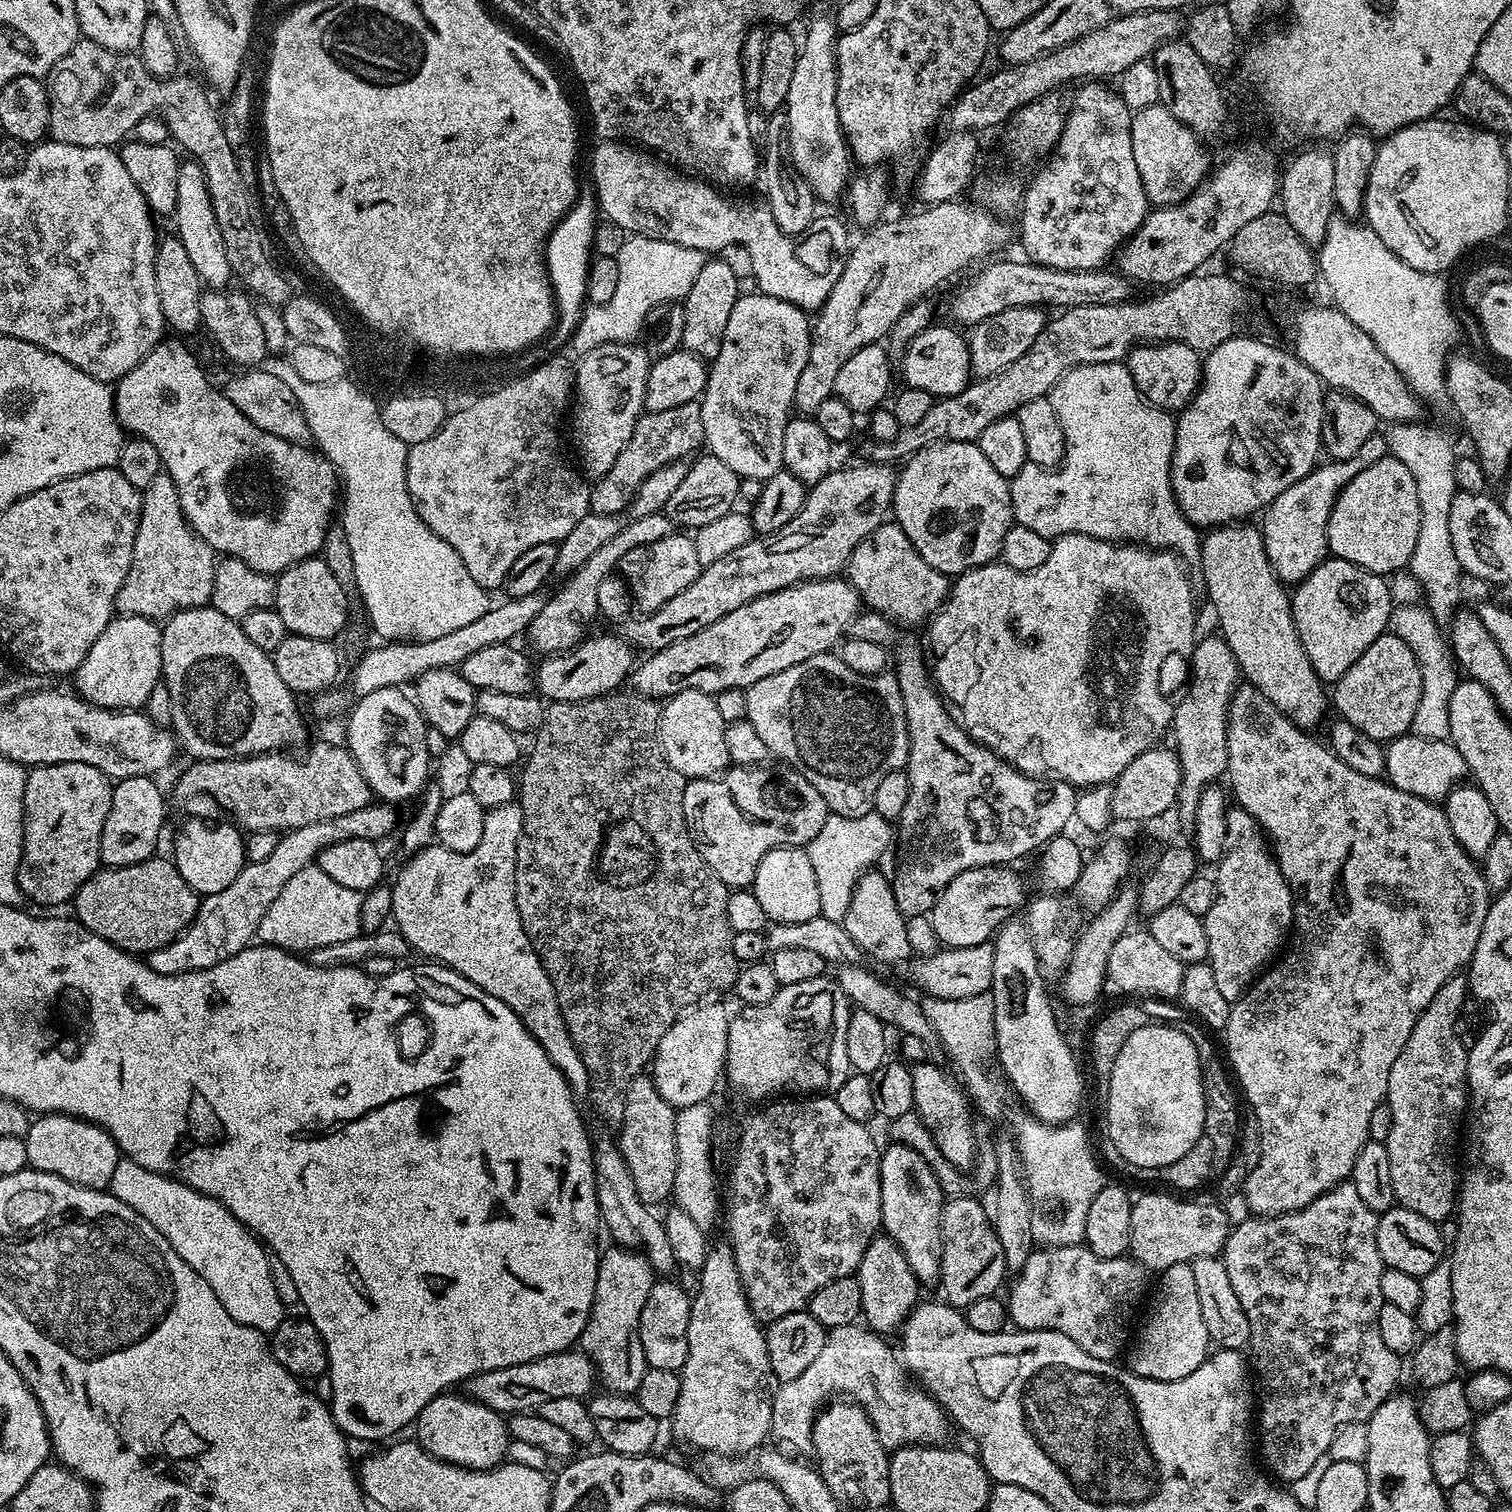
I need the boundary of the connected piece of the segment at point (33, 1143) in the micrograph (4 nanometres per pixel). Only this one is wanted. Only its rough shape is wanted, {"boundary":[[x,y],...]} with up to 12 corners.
{"boundary":[[37,1115],[29,1168],[107,1189],[120,1148],[105,1128]]}

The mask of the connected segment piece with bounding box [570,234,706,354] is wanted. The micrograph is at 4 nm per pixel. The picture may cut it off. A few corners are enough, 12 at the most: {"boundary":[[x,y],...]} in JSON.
{"boundary":[[627,237],[618,287],[583,309],[576,354],[626,344],[652,309],[683,301],[706,254]]}

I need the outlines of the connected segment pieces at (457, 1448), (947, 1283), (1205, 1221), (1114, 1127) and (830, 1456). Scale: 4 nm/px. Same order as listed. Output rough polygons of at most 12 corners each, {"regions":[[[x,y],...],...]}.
{"regions":[[[441,1394],[414,1439],[461,1468],[495,1468],[505,1417],[467,1395]],[[945,1199],[939,1283],[961,1310],[1006,1277],[990,1212]],[[1136,1196],[1131,1259],[1163,1270],[1219,1257],[1223,1207]],[[1183,1027],[1130,1034],[1106,1082],[1106,1139],[1129,1164],[1176,1162],[1204,1135]],[[855,1400],[816,1413],[812,1452],[836,1497],[891,1501],[889,1449]]]}

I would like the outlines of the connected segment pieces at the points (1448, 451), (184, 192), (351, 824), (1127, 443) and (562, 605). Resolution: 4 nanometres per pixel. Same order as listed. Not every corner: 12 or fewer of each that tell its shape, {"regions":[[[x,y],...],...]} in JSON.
{"regions":[[[1392,424],[1388,450],[1418,486],[1407,571],[1451,625],[1462,569],[1450,539],[1458,451],[1440,428]],[[204,167],[178,170],[175,235],[201,284],[234,280]],[[388,802],[283,833],[263,862],[203,897],[188,929],[147,953],[186,974],[256,940],[282,886],[326,846],[384,842],[401,823]],[[1123,363],[1050,393],[1058,470],[1011,477],[1013,521],[1176,553],[1201,529],[1170,470],[1176,421]],[[663,512],[629,519],[530,622],[540,654],[569,652],[597,619],[598,586],[634,546],[673,535]]]}

